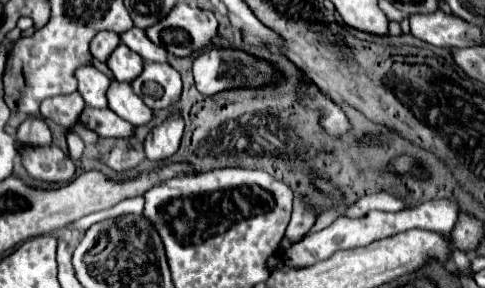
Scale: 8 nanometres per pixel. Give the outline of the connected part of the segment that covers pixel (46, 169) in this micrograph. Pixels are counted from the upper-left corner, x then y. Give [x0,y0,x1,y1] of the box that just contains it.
[20,146,76,184]

